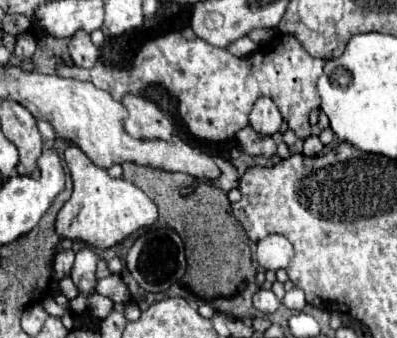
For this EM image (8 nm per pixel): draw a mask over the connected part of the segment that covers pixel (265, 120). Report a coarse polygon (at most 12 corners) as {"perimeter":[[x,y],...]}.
{"perimeter":[[267,96],[255,102],[249,124],[273,136],[281,128],[281,112]]}

